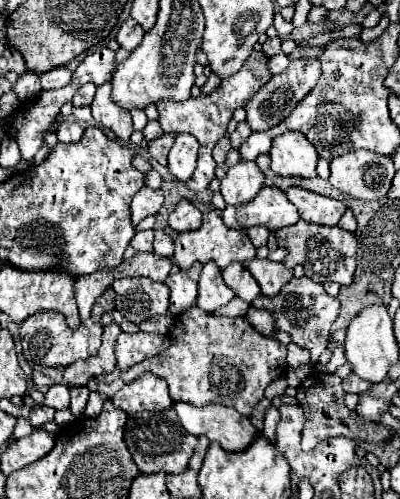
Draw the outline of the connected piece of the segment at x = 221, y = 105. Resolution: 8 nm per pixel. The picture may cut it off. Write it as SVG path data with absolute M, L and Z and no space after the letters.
M252 51L250 59L246 59L246 63L242 65L242 71L238 71L236 75L232 75L230 79L222 79L222 83L218 85L216 91L204 95L200 93L198 97L190 97L186 99L186 103L178 103L172 99L162 99L156 103L158 109L158 123L162 125L164 133L182 133L188 131L192 133L198 143L200 143L200 153L198 153L198 169L194 171L194 175L186 181L186 187L192 191L204 191L208 189L210 181L216 177L214 169L216 169L216 161L212 159L212 149L218 143L218 139L222 139L226 135L226 125L234 113L236 107L244 105L248 97L252 97L268 79L270 79L270 71L268 71L268 57L260 51Z

